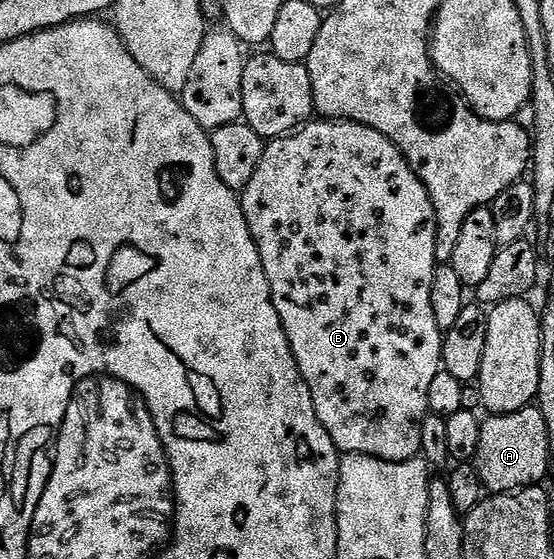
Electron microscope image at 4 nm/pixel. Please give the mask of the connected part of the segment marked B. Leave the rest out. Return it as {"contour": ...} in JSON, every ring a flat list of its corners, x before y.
{"contour":[[317,118,305,123,291,134,265,142,262,161,250,177,250,185,240,195,240,204,250,225,250,233,262,257,262,269,270,281,274,309,282,321,282,329,290,341,298,369,310,389,314,413,322,421,322,429,330,433,330,441,346,455,369,455,382,461,404,463,420,455,422,421,430,414,428,398,434,377,442,370,442,345,444,332,434,321,434,305,430,305,430,285,434,285,436,261,436,214,426,185,408,164,406,157,378,129,355,123,349,119]]}

